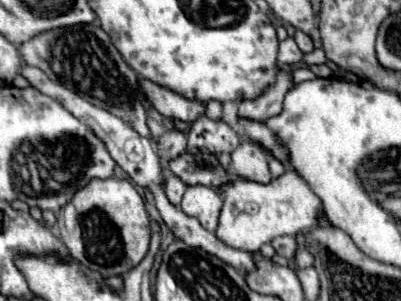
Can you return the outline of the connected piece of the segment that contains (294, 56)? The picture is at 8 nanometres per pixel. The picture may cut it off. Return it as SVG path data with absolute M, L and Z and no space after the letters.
M292 37L280 41L280 45L278 45L278 61L288 63L288 65L294 65L294 63L302 61L302 51L298 49L298 45L296 45L296 41Z

